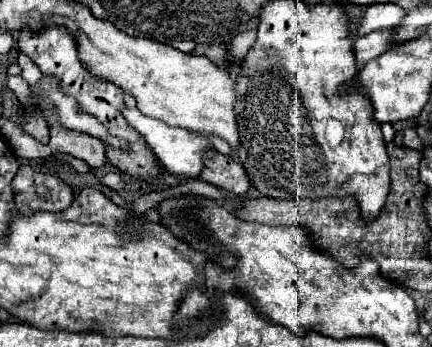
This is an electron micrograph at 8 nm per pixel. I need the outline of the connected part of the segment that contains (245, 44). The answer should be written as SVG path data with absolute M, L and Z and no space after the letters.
M256 30L238 34L238 36L230 42L230 48L228 48L228 62L230 62L230 64L240 64L240 62L244 60L246 52L254 46L254 42L256 42Z

